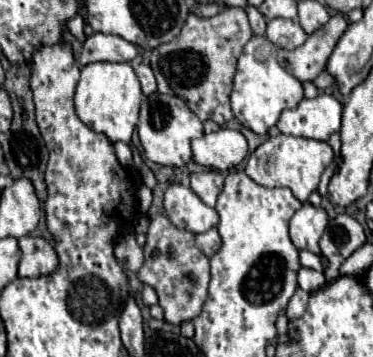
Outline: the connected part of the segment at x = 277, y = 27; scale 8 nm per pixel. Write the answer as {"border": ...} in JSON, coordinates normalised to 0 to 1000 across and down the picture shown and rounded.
{"border":[[[732,50],[727,62],[716,62],[716,106],[743,129],[743,134],[764,134],[764,140],[786,140],[796,129],[807,129],[823,112],[823,95],[812,90],[812,78],[769,50]]]}

